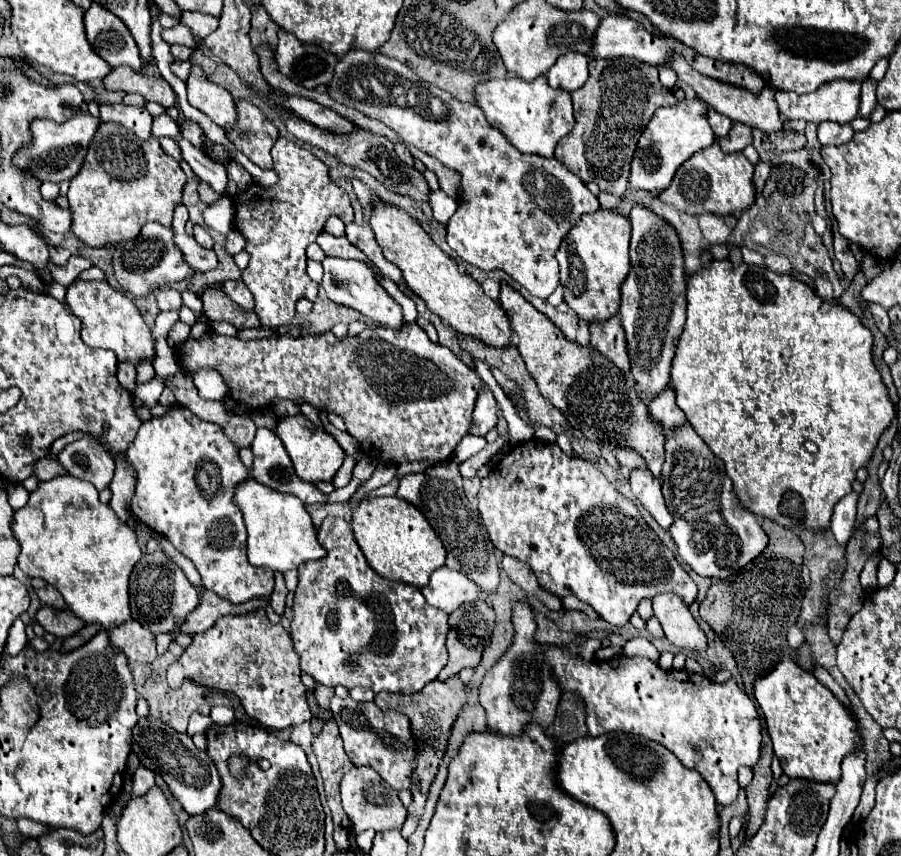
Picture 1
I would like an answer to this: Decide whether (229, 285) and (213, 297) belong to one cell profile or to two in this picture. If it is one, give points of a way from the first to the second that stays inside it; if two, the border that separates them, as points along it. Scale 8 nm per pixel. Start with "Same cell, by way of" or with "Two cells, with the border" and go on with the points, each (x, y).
Two cells, with the border (221, 286), (225, 295), (228, 295), (229, 299), (233, 300), (233, 303), (239, 304), (242, 308), (247, 308), (249, 311), (254, 311)

